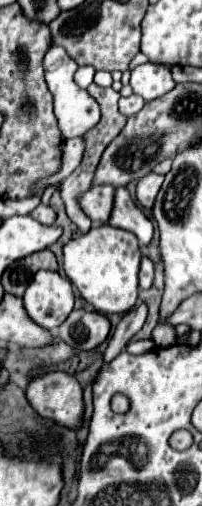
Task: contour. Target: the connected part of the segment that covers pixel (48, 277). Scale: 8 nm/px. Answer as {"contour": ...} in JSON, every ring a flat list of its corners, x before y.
{"contour":[[40,270,24,292,28,316,42,328,58,328,74,308,72,284,60,272]]}

